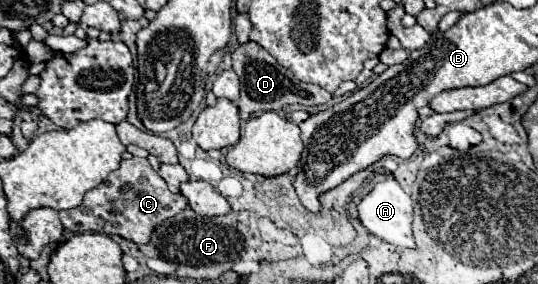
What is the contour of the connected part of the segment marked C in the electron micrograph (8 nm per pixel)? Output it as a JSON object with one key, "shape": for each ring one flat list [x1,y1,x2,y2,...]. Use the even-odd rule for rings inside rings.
{"shape":[[132,157,122,159,120,167,108,175,96,189,84,195,84,201,74,207,60,211,62,225,72,233,106,233,106,235,120,235,134,243,148,243,150,233,168,217,180,213,188,203,180,193,172,193,166,181,152,169,148,159]]}

